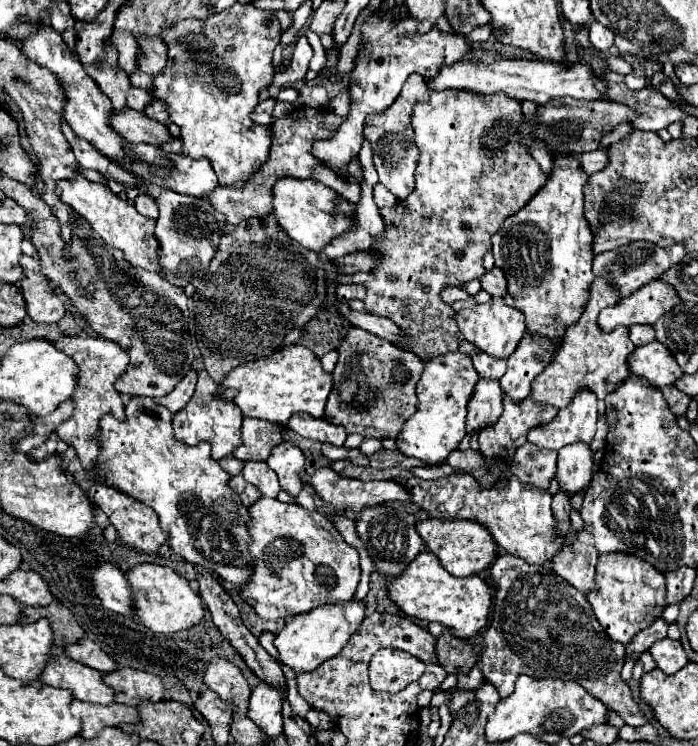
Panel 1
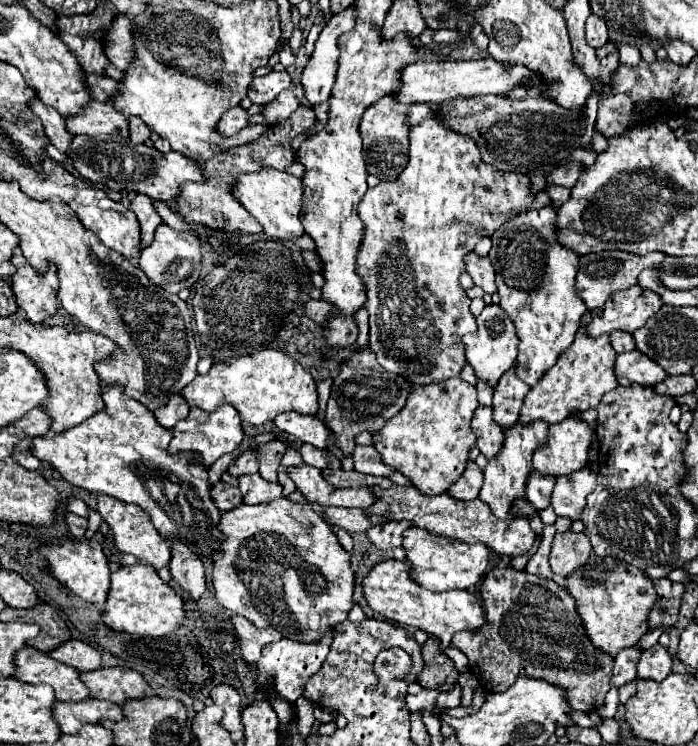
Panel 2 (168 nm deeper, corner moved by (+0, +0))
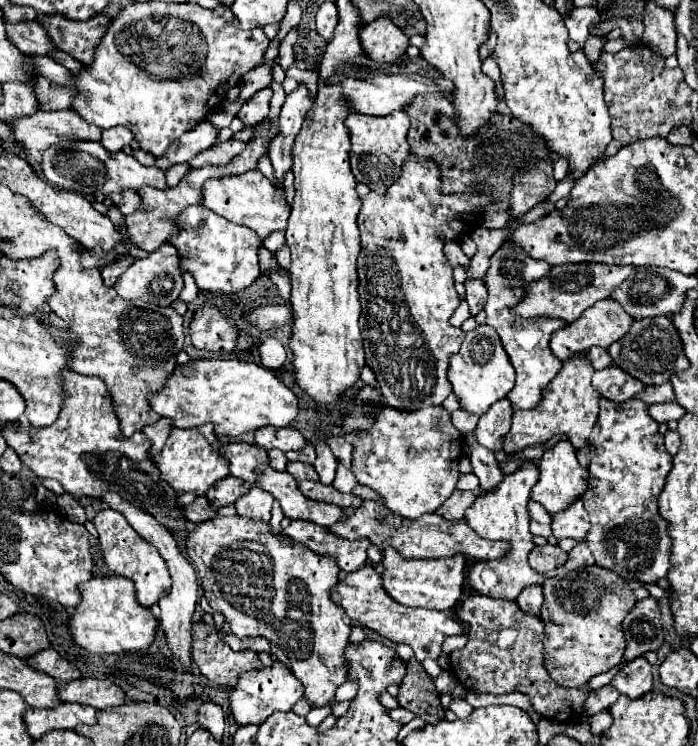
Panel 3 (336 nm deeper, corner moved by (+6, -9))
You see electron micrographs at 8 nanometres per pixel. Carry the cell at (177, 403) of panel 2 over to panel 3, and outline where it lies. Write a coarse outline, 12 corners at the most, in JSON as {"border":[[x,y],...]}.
{"border":[[167,419],[143,429],[151,441],[149,457],[153,459],[165,445],[171,423]]}

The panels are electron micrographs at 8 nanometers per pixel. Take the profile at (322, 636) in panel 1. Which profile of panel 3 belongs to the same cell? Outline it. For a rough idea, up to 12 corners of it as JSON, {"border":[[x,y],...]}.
{"border":[[283,663],[247,671],[229,695],[237,725],[289,711],[303,685]]}

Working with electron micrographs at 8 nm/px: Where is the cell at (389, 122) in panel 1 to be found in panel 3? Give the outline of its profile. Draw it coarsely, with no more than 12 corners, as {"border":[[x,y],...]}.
{"border":[[349,113],[351,171],[389,187],[409,157],[407,113]]}

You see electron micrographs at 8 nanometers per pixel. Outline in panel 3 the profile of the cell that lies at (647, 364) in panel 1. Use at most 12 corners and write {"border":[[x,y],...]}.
{"border":[[613,365],[595,371],[593,385],[601,397],[623,403],[643,383]]}

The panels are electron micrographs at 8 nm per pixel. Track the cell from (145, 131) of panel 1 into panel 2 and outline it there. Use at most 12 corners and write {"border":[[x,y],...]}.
{"border":[[91,102],[67,118],[71,134],[129,140],[129,118],[111,104]]}

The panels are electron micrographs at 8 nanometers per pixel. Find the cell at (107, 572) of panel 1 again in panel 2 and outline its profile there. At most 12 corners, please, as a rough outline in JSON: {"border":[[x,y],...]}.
{"border":[[65,540],[41,554],[53,576],[103,606],[109,566],[99,544]]}

